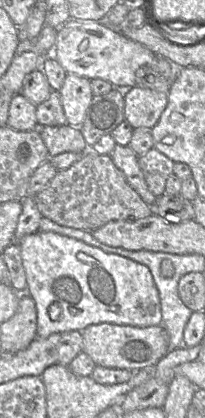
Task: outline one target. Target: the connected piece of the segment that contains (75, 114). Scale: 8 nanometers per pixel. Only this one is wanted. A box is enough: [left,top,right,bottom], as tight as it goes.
[58,73,94,130]

